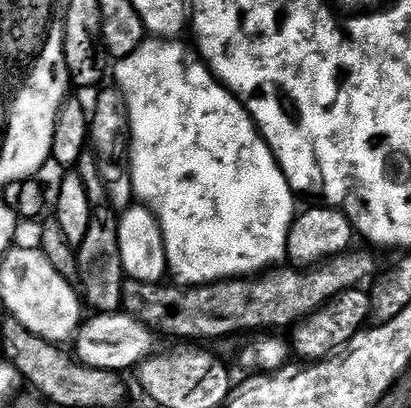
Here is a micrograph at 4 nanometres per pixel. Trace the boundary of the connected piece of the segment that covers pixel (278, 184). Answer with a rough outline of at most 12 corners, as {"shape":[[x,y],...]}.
{"shape":[[119,59],[132,190],[182,286],[287,259],[298,198],[239,98]]}

